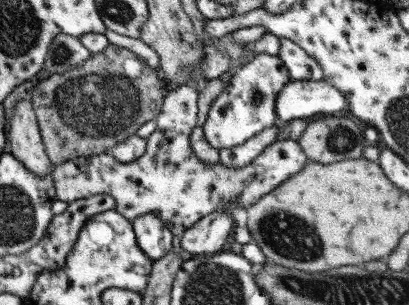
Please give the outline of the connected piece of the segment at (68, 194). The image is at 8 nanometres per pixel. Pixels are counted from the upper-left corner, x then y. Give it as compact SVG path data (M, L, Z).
M190 83L164 92L161 112L154 118L156 129L146 138L146 151L137 160L119 162L113 155L103 153L53 165L57 201L71 203L94 195L109 195L121 217L133 222L137 217L155 213L174 236L181 236L225 203L239 203L239 209L247 209L304 167L306 154L298 141L291 139L275 141L241 168L226 167L220 162L208 165L200 160L189 143L197 126L199 90L201 85Z

